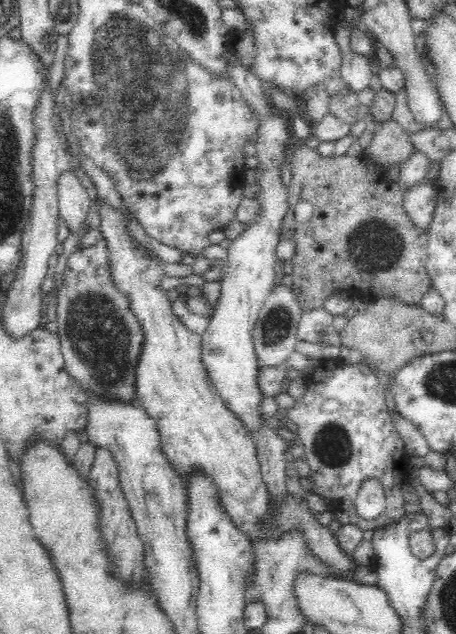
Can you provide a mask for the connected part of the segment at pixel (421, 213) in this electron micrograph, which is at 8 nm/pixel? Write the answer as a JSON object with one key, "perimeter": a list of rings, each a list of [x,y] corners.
{"perimeter":[[[424,180],[403,192],[403,208],[409,219],[416,227],[427,231],[437,206],[438,188],[429,180]]]}

